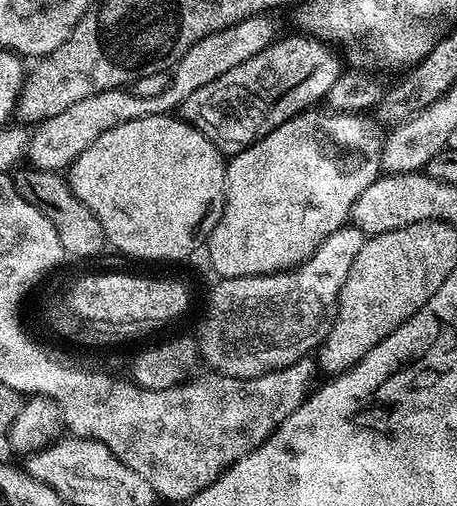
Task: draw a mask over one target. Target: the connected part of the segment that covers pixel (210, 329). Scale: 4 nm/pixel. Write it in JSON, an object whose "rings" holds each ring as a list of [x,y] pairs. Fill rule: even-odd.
{"rings":[[[347,225],[328,236],[313,257],[293,271],[235,279],[219,278],[210,295],[206,316],[196,331],[201,362],[206,362],[211,372],[237,379],[251,379],[290,367],[296,361],[307,358],[325,344],[326,335],[334,324],[334,316],[338,314],[338,294],[344,285],[344,277],[348,277],[348,269],[352,269],[352,261],[356,261],[356,253],[360,253],[366,241],[367,236],[362,234],[359,227]]]}

